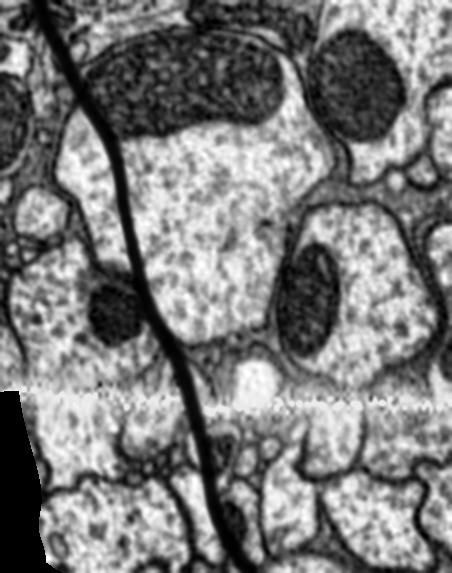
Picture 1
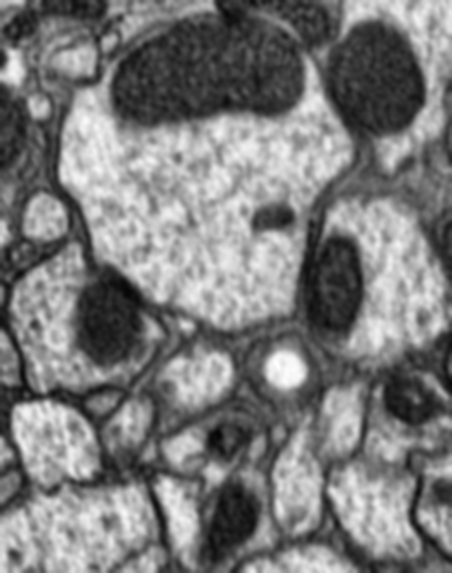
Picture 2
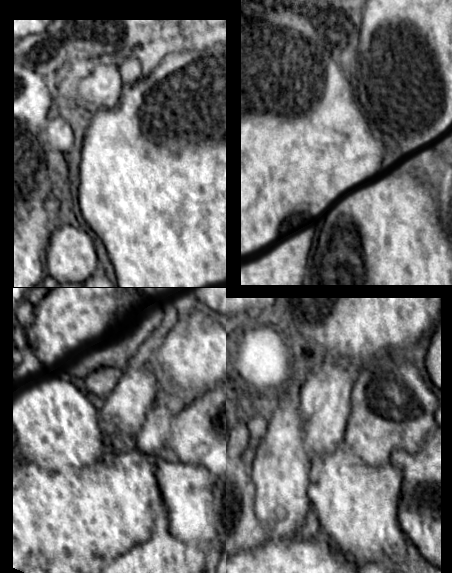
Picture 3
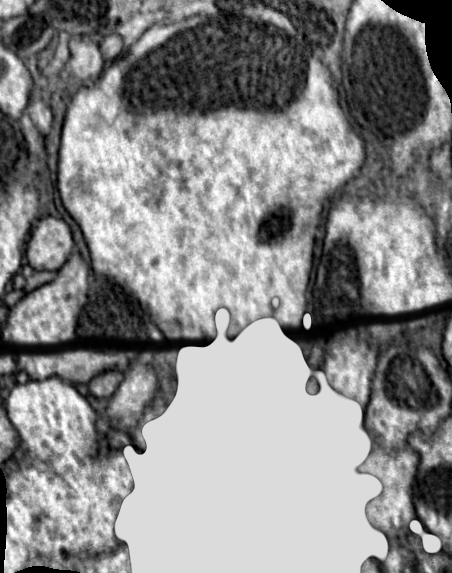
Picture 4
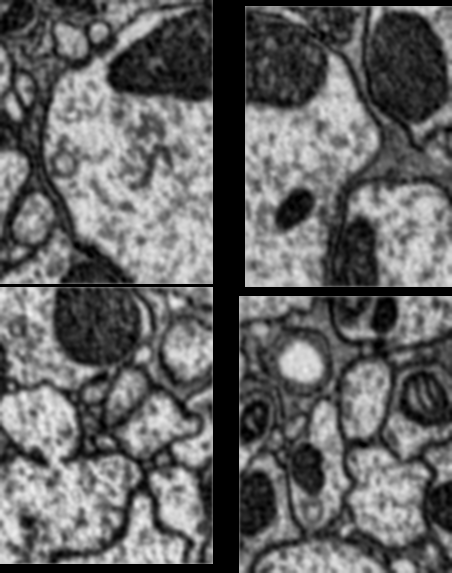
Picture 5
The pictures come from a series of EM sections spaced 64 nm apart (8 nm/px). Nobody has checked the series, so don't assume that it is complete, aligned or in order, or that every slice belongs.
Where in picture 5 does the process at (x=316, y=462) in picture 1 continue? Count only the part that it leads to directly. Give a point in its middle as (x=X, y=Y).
(x=367, y=386)

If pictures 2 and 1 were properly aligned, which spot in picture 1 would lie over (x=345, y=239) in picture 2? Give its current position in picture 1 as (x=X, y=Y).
(x=324, y=243)

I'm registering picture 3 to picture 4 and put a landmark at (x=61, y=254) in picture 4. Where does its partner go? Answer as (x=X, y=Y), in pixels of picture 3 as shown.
(x=84, y=267)

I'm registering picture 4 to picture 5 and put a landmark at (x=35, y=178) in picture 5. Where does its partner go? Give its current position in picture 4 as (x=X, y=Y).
(x=51, y=204)

